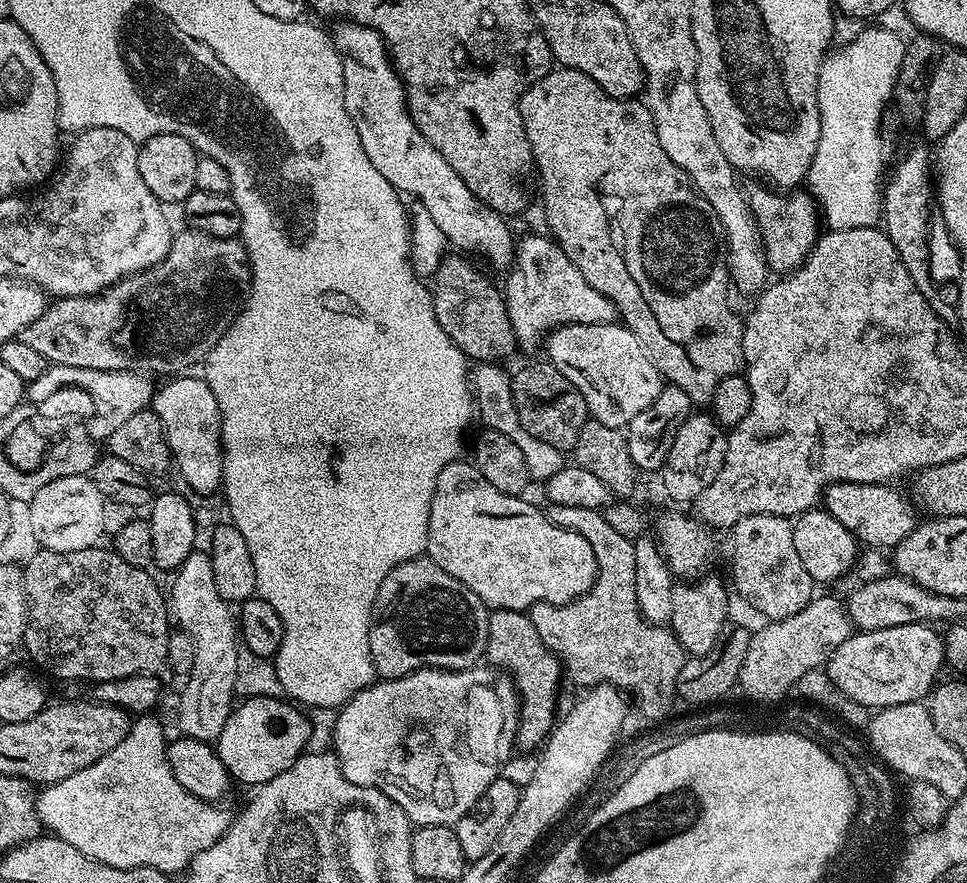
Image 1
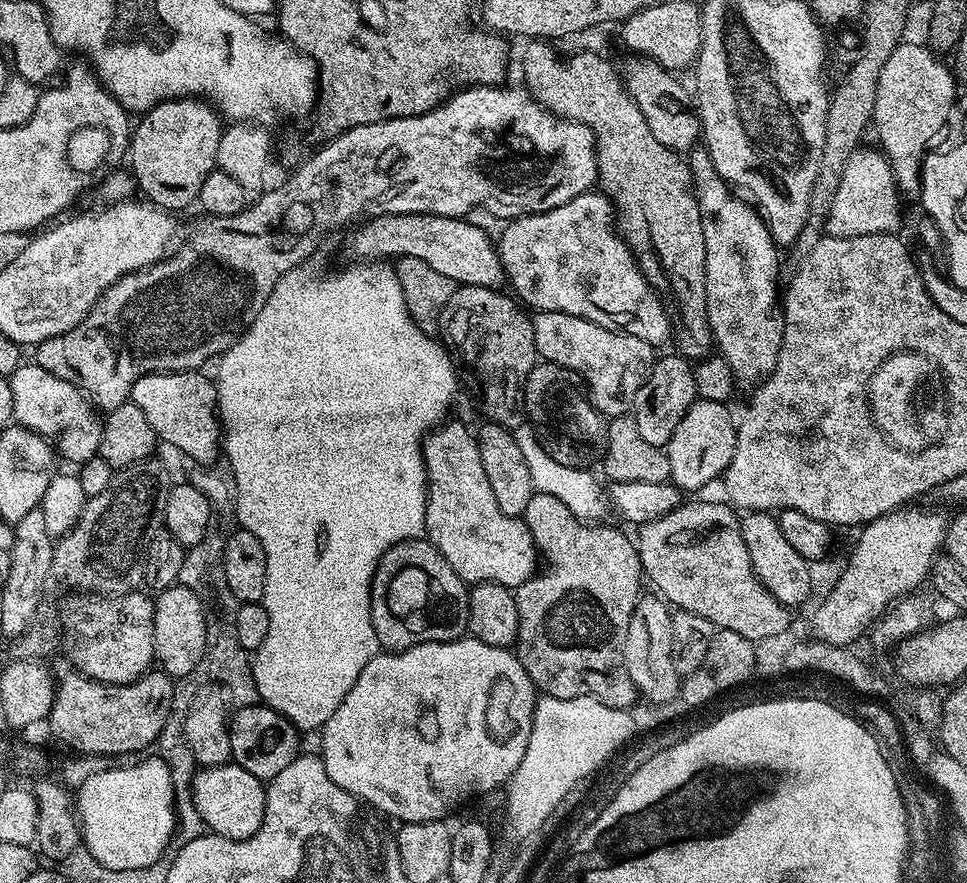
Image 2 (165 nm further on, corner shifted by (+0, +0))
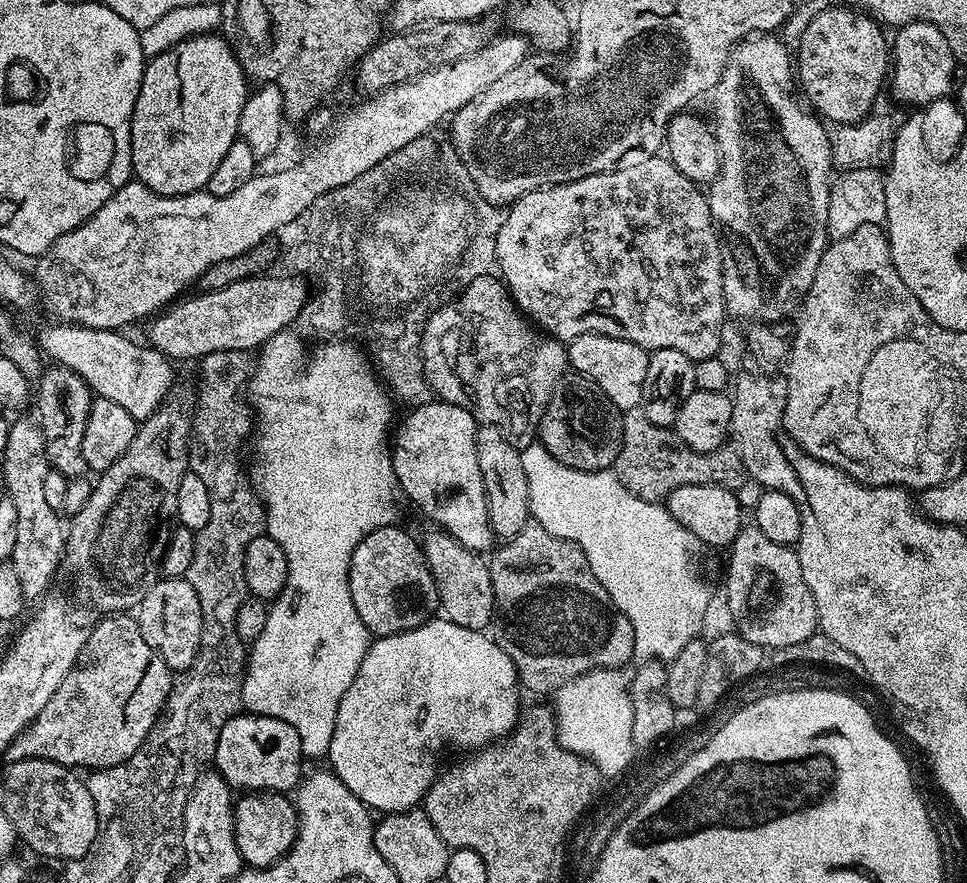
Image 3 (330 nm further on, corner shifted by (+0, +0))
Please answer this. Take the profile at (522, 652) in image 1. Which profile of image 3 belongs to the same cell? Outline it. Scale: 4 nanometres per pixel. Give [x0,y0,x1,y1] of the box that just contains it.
[422,531,494,632]

